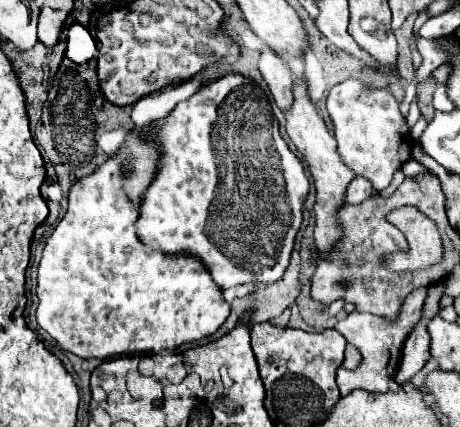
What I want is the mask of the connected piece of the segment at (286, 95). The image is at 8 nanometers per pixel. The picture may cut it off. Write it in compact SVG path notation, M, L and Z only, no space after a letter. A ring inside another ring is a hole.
M267 46L261 48L261 60L259 60L259 70L263 76L263 82L269 88L271 98L275 100L275 104L285 112L289 110L289 106L293 104L293 74L291 70L281 62L281 58L277 54L271 54L271 50Z

